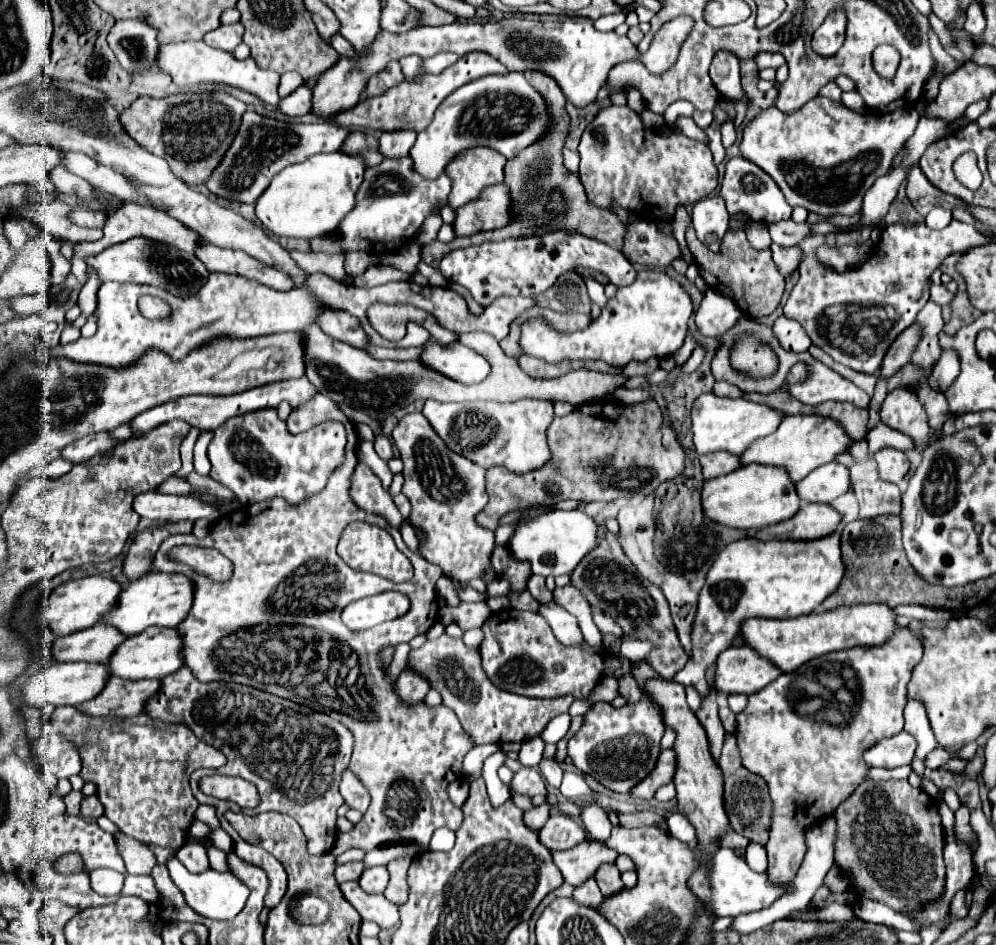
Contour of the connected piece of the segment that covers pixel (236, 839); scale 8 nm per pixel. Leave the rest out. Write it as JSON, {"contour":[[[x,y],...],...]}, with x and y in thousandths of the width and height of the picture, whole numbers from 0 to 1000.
{"contour":[[[216,852],[216,854],[218,854],[218,858],[220,858],[220,869],[222,869],[224,877],[234,886],[234,901],[236,901],[242,909],[246,909],[246,911],[250,911],[250,913],[254,913],[254,915],[260,915],[260,917],[264,917],[264,920],[268,922],[270,932],[272,932],[272,939],[270,939],[270,943],[268,943],[268,947],[266,947],[266,958],[268,958],[268,960],[276,960],[276,958],[282,953],[282,949],[286,947],[286,943],[288,943],[288,926],[286,926],[284,915],[282,915],[272,903],[268,903],[266,898],[258,898],[258,894],[250,894],[248,890],[244,890],[244,888],[238,884],[238,879],[236,879],[236,877],[232,875],[232,871],[226,867],[226,856],[228,856],[228,858],[236,858],[236,856],[234,856],[236,852]]]}

